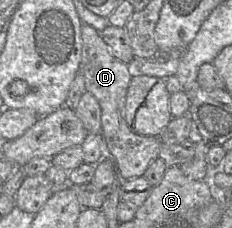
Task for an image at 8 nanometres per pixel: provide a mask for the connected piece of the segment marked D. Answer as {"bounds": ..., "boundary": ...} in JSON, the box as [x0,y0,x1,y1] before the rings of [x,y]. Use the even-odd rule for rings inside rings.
{"bounds":[80,26,161,181],"boundary":[[[92,26],[81,28],[82,57],[80,72],[85,79],[86,91],[90,92],[101,107],[102,136],[106,154],[112,158],[121,180],[126,181],[143,176],[150,163],[159,158],[161,141],[155,136],[135,133],[125,119],[125,104],[130,81],[135,74],[128,64],[113,56],[101,34]]]}

